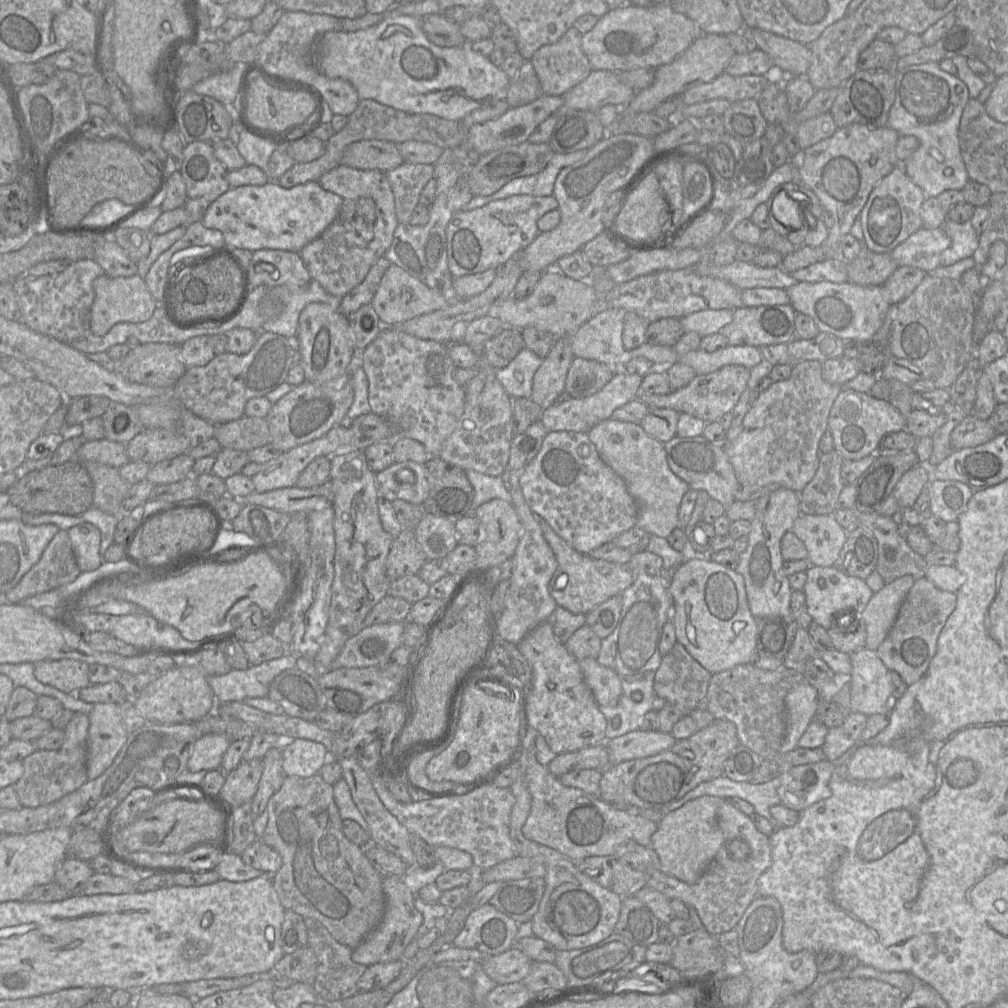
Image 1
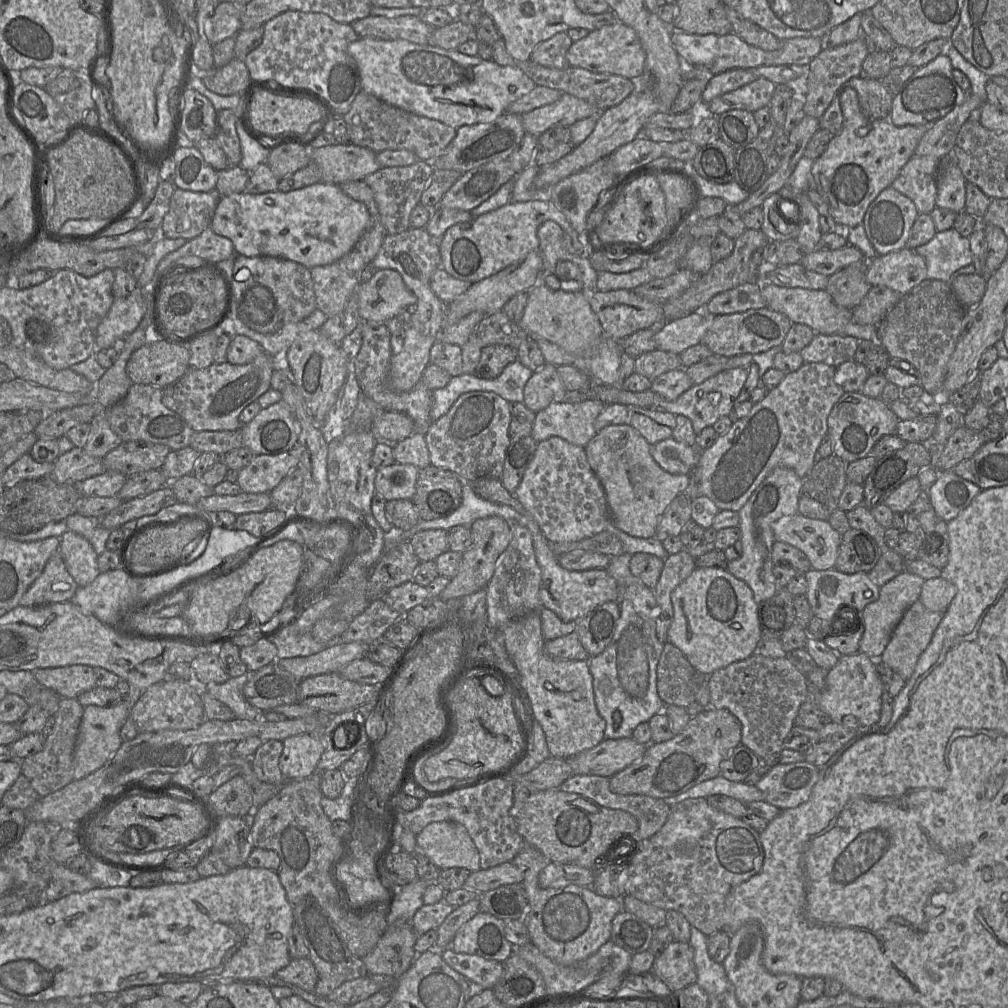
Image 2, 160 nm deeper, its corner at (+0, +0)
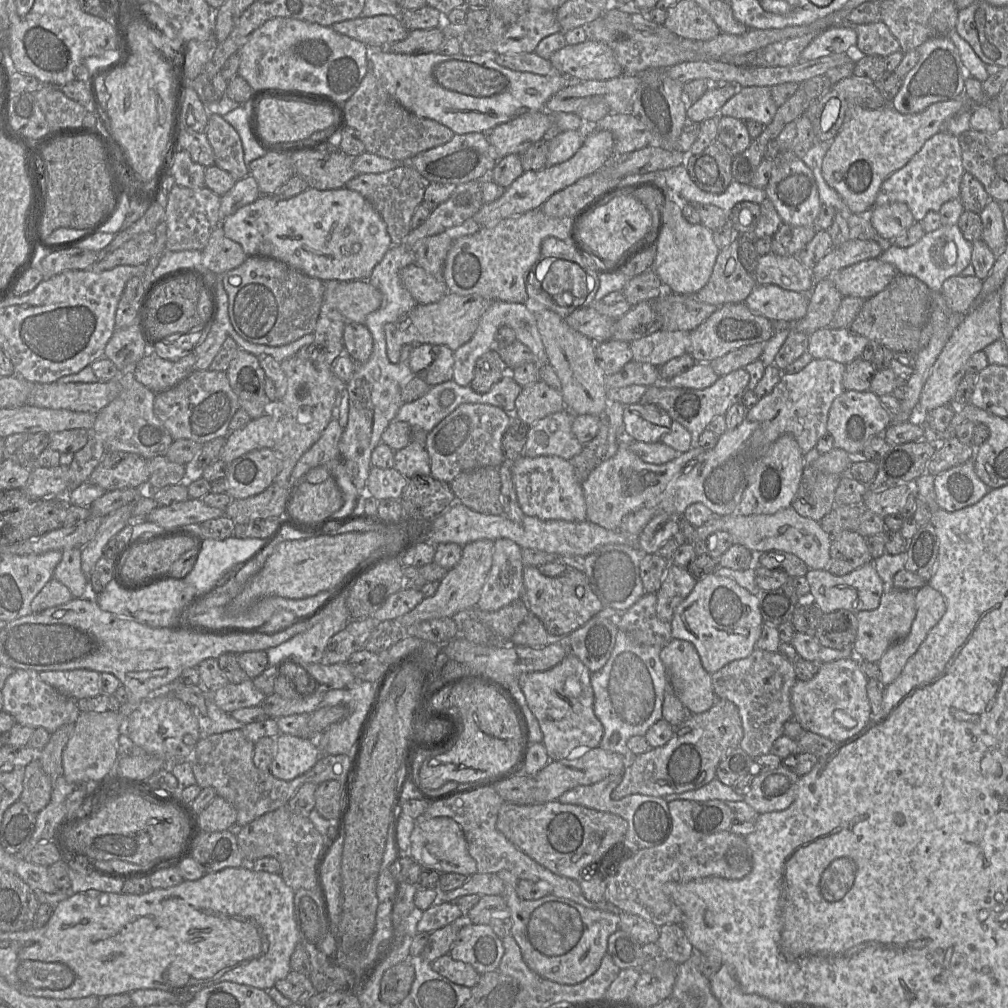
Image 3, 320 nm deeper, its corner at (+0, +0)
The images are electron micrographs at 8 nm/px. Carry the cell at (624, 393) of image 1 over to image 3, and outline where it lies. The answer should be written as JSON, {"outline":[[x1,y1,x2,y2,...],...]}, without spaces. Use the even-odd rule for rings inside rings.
{"outline":[[568,409,550,414,530,426,523,456,558,456,570,460,583,446,572,432,574,414]]}

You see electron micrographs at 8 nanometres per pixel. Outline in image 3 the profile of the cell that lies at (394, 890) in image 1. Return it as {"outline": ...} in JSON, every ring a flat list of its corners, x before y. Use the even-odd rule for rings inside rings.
{"outline":[[409,959,390,967,381,979,381,1001,388,1005,401,1003,408,996,414,979,415,971]]}

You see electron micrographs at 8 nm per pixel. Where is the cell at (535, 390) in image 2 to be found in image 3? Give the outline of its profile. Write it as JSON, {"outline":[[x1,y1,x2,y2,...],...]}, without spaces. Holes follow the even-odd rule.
{"outline":[[542,380,523,387,515,401,516,416,531,426,536,421,566,409,562,394]]}

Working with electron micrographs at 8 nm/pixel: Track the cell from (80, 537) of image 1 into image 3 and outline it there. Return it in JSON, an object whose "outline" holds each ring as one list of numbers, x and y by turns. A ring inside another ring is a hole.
{"outline":[[80,548,62,551,62,559,54,570,53,578,64,584,73,598,89,595,89,580,81,569]]}

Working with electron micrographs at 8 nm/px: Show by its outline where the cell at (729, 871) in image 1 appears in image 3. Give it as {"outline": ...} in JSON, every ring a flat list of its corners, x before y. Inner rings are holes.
{"outline":[[676,800,673,802,669,802,668,807,669,807,670,815,671,815,671,831,667,839,660,845,657,845,651,848,645,848,645,849,629,854,627,858,624,859,619,864,616,871,612,875,609,876,608,884,607,884,606,891,605,891,605,900,615,905,621,912,626,912,629,914,635,914,637,916,640,916,641,918,652,922,657,927,662,927,666,924,679,924,680,925,683,920,683,913,681,909,663,892,663,885,665,883,667,882,687,883,696,879,707,878,707,877,719,877,719,878,723,878,727,880,740,880,751,872,752,865,753,865,752,853,746,843,745,837,734,834,730,831,723,831,723,832,710,834,710,835,697,832,694,829,694,822,692,819,692,809,693,809,692,801]]}

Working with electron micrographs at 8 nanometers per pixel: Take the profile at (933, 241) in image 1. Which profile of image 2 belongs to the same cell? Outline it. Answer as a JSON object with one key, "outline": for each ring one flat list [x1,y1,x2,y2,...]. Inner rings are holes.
{"outline":[[907,246,885,255,876,255,866,265,866,279,870,285,887,286,900,295,926,278,925,259]]}

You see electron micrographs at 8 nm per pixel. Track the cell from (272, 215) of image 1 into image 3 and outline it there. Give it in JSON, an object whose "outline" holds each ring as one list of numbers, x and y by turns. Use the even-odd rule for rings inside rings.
{"outline":[[346,187,333,190,308,188,287,200,261,195,222,220,227,238,239,243,247,256,261,256,282,261,292,268,323,282,368,280,375,266,393,246,387,225,379,212,360,193]]}

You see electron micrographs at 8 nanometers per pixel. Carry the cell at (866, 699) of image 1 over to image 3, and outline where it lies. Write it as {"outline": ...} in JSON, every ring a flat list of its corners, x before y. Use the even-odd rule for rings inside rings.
{"outline":[[856,657,821,663,814,678,797,681,794,685,791,693,793,718,805,732,813,732,836,743,845,742,871,723,868,680,861,668,861,661]]}

